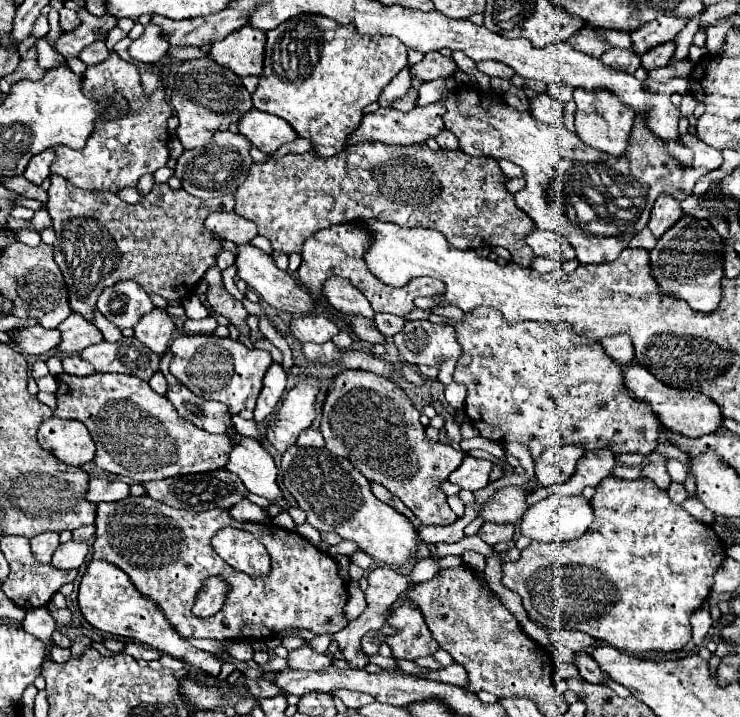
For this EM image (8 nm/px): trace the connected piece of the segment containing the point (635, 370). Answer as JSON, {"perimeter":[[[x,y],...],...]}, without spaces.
{"perimeter":[[[629,361],[623,365],[623,385],[627,387],[629,395],[637,401],[643,401],[651,407],[651,411],[657,415],[661,425],[667,431],[675,431],[685,437],[701,437],[715,433],[721,427],[723,415],[719,407],[705,395],[699,395],[699,391],[685,391],[685,389],[673,389],[655,379],[645,367]]]}

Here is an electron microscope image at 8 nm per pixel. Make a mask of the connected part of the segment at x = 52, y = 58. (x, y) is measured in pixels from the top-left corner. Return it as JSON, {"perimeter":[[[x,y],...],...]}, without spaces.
{"perimeter":[[[39,39],[37,41],[37,51],[39,51],[39,65],[45,67],[45,69],[51,69],[51,67],[57,67],[61,63],[67,65],[67,59],[63,59],[57,51],[53,51],[51,47],[45,47],[45,39]]]}

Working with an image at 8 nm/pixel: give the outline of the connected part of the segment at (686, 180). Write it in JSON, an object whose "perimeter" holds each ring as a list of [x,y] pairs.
{"perimeter":[[[467,91],[463,93],[451,93],[445,101],[447,113],[445,113],[445,129],[449,129],[459,139],[459,149],[473,157],[495,157],[495,159],[507,159],[523,169],[523,179],[527,181],[525,189],[515,193],[515,205],[527,213],[537,229],[555,231],[559,237],[567,239],[569,245],[577,251],[577,259],[581,263],[601,263],[601,261],[615,261],[623,249],[629,247],[631,239],[647,227],[649,213],[653,209],[653,203],[659,195],[671,195],[677,201],[683,201],[691,195],[693,185],[697,179],[713,169],[717,169],[723,163],[721,151],[701,143],[695,139],[695,135],[683,135],[681,143],[693,151],[693,161],[689,165],[681,165],[667,149],[665,145],[659,145],[659,139],[653,137],[651,131],[645,127],[635,127],[629,147],[625,155],[611,157],[603,151],[595,151],[593,147],[581,143],[577,135],[567,131],[565,123],[541,123],[529,113],[521,113],[509,105],[491,103],[487,97],[477,97],[475,101],[467,101],[471,95]]]}

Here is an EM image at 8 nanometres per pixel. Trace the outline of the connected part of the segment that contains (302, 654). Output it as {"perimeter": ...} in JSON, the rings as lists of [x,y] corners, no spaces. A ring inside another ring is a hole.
{"perimeter":[[[303,645],[295,651],[289,651],[287,665],[291,669],[303,669],[303,671],[325,671],[331,665],[331,659],[325,653],[315,653],[309,645]]]}

